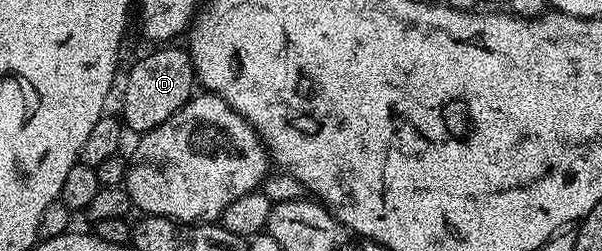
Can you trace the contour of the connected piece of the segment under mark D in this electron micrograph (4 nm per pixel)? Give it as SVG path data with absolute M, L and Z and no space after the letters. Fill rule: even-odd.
M163 44L152 50L155 50L152 54L147 54L132 64L131 71L127 74L127 87L123 90L122 121L128 131L136 130L136 135L139 136L165 124L169 116L176 114L193 97L191 85L194 87L197 82L190 53L186 49L178 50L175 44Z

